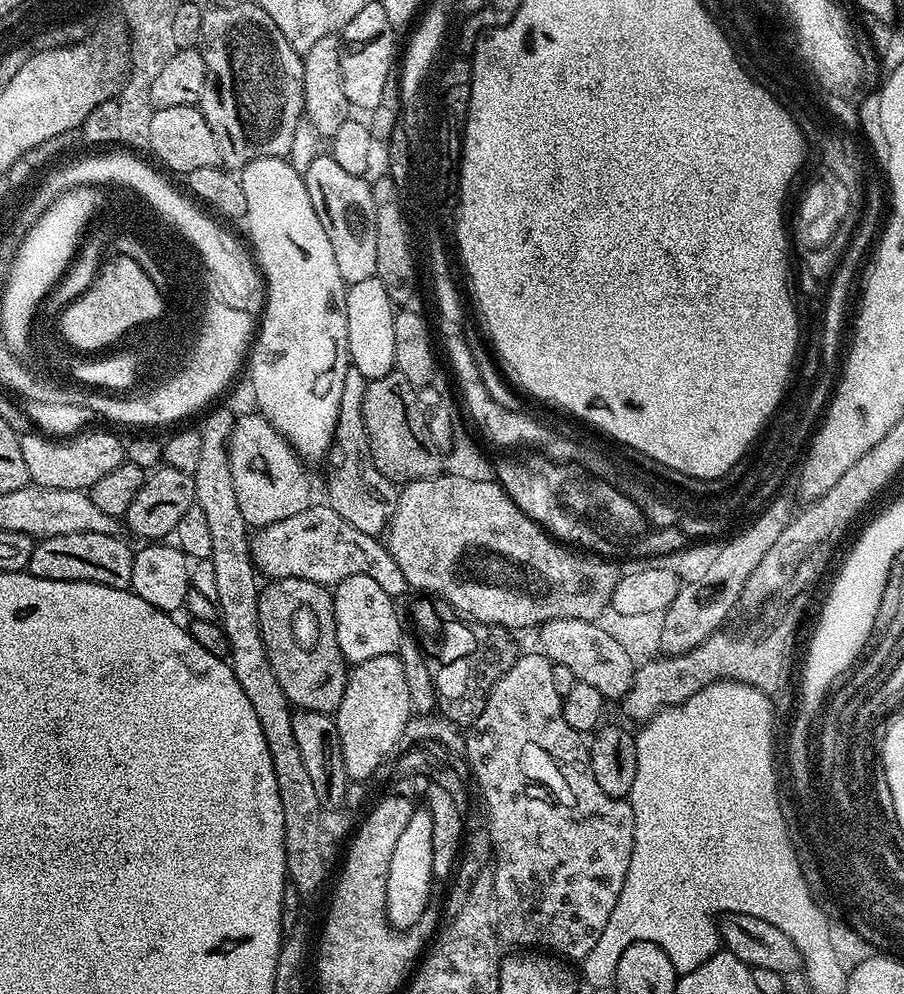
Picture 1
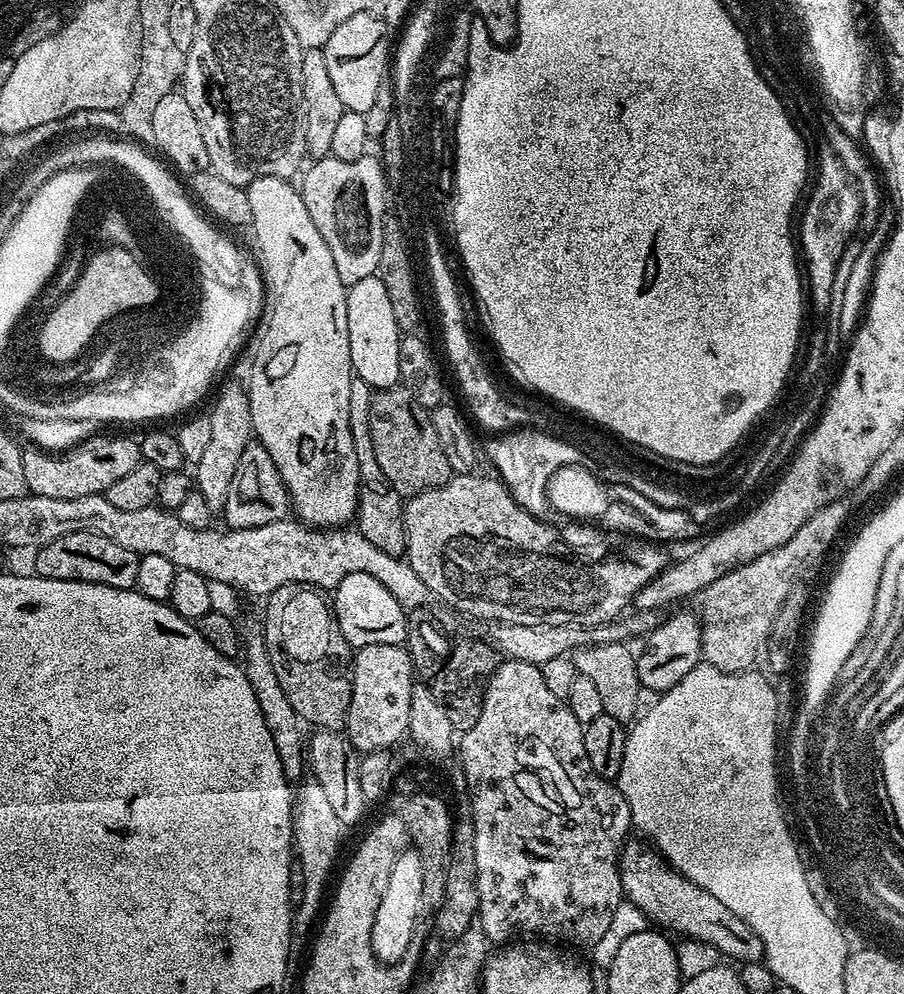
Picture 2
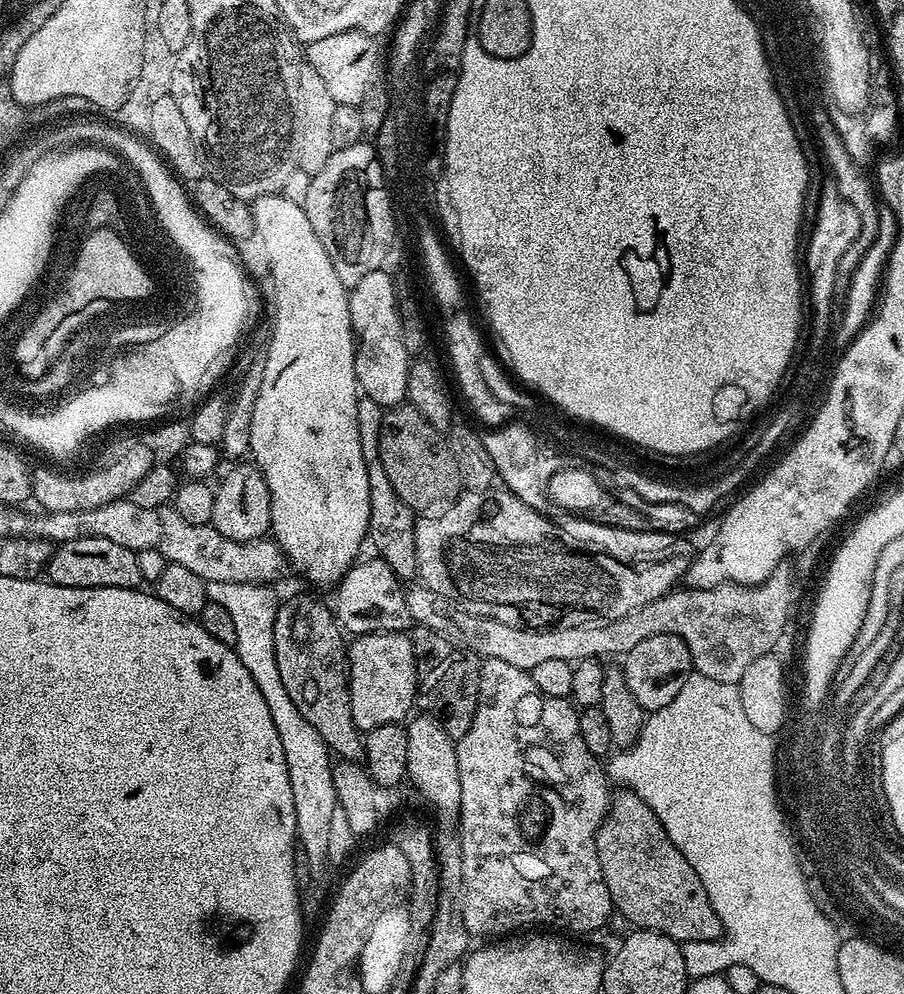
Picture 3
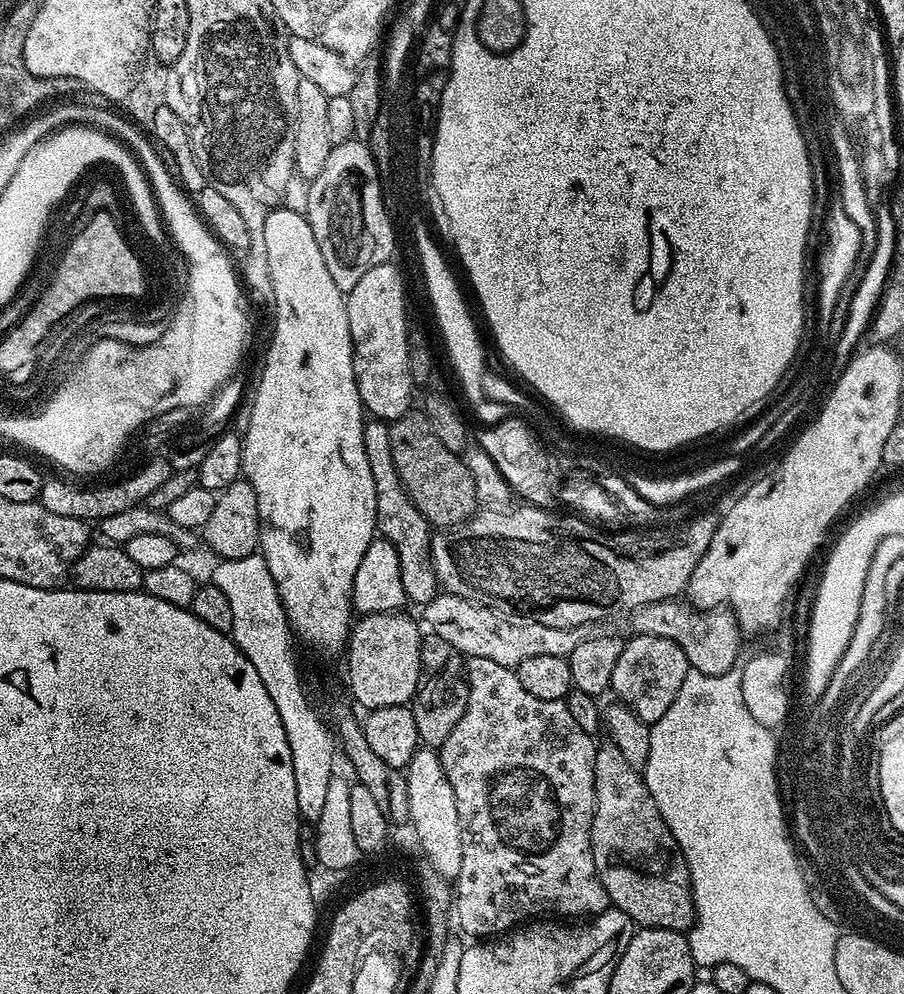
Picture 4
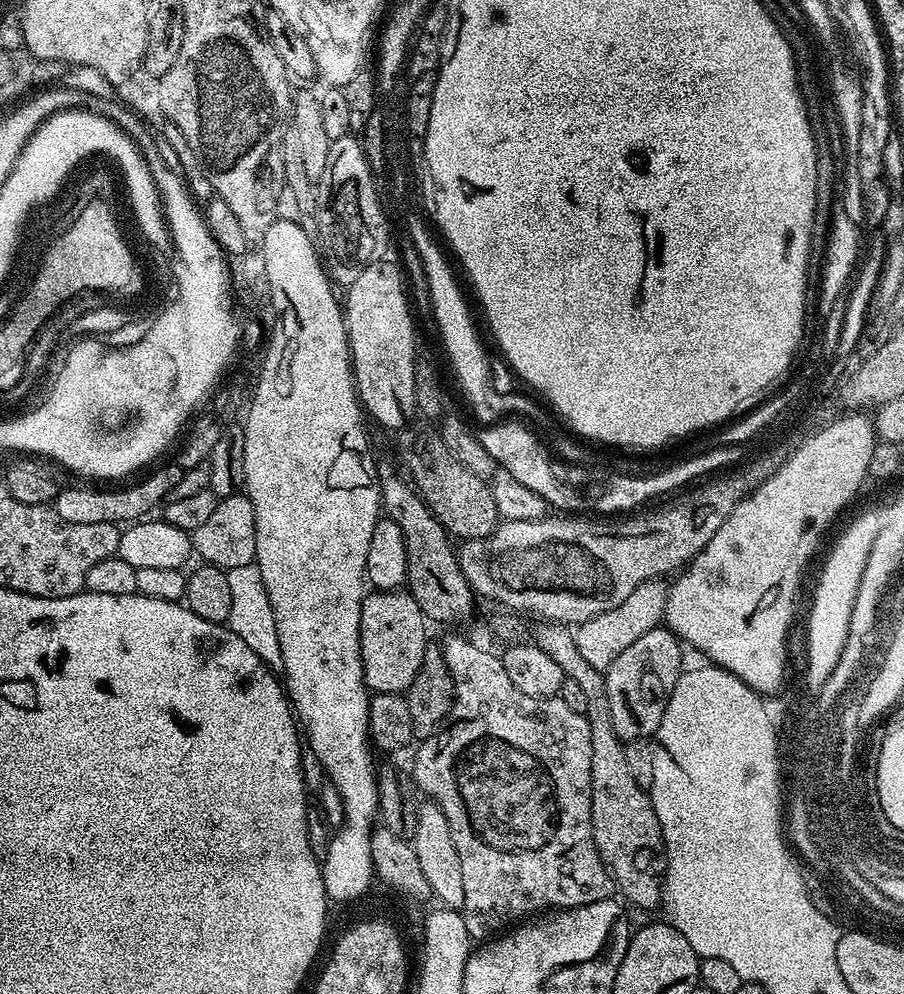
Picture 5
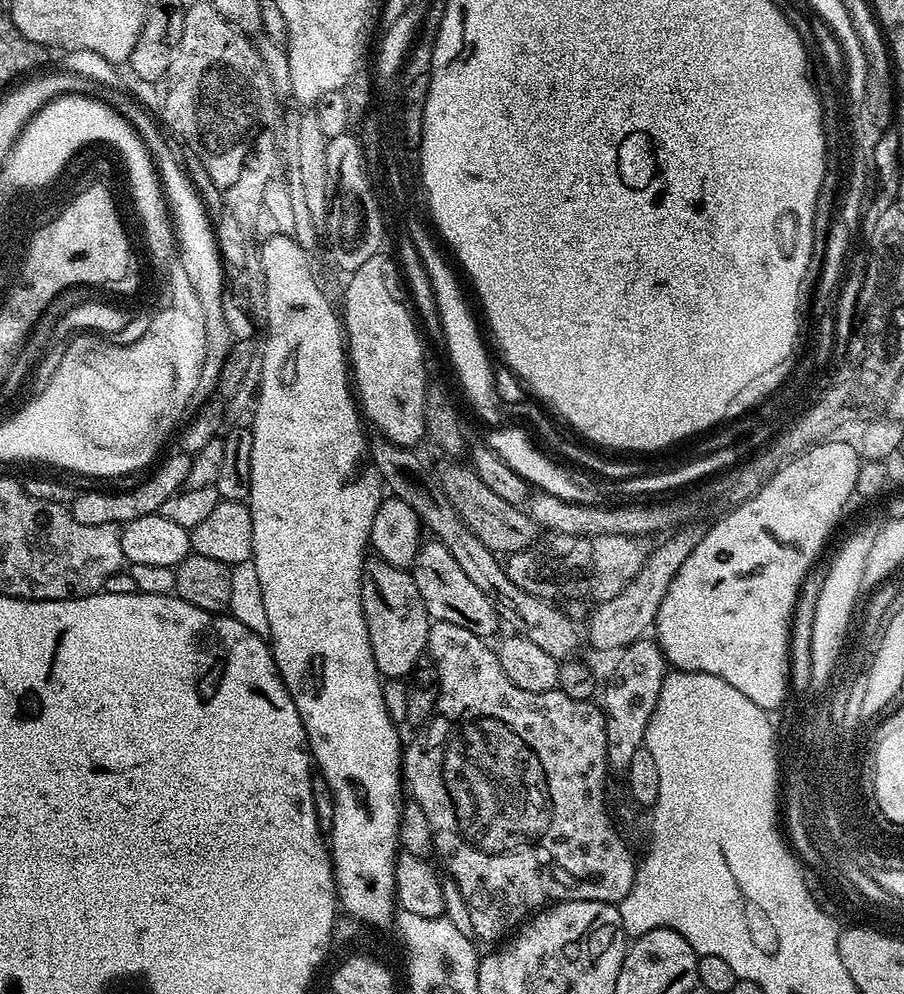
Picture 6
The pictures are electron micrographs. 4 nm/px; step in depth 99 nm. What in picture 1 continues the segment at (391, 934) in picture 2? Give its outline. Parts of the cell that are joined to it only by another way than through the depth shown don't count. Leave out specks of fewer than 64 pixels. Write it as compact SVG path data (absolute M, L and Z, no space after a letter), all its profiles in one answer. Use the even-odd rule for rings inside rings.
M424 806L413 807L410 820L395 843L386 877L385 914L396 930L410 928L425 919L424 911L428 908L434 882L433 829L434 822L431 821L428 809Z

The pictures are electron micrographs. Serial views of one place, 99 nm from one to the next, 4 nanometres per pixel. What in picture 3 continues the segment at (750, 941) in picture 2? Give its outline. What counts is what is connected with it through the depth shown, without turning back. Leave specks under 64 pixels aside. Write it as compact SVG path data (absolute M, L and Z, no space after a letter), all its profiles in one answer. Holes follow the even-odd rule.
M620 790L611 797L608 813L600 823L595 837L596 857L602 870L603 881L610 891L613 907L630 922L635 929L665 933L671 940L683 944L688 941L712 940L723 934L719 916L707 898L707 892L693 866L686 861L673 840L666 834L661 820L650 810L650 806L631 790Z

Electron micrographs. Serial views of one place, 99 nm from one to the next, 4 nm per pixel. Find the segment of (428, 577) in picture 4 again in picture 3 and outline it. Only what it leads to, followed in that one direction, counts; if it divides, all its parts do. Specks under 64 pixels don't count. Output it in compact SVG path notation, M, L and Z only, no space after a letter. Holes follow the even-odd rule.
M367 398L361 399L356 406L358 414L358 438L362 442L362 458L366 462L366 474L370 486L370 518L368 519L367 539L376 547L375 555L394 570L400 581L408 582L416 571L416 521L415 512L394 494L394 486L390 486L390 478L386 478L386 470L382 466L380 453L380 431L384 421L385 409Z

